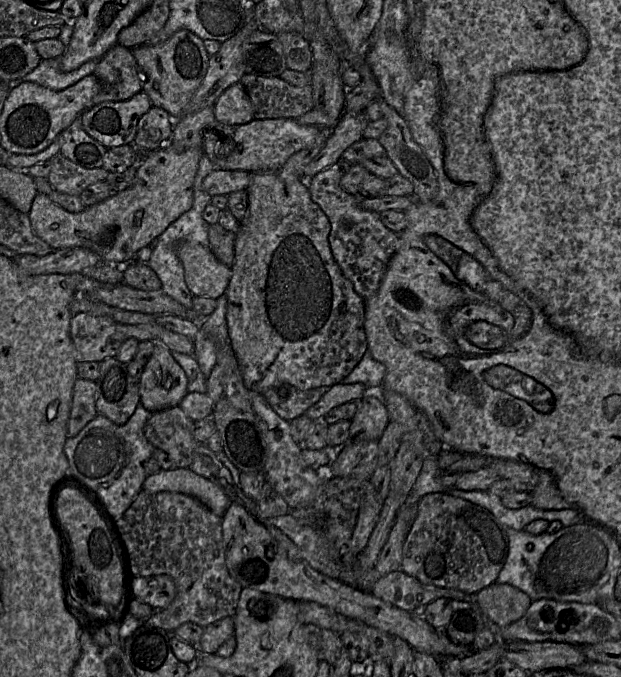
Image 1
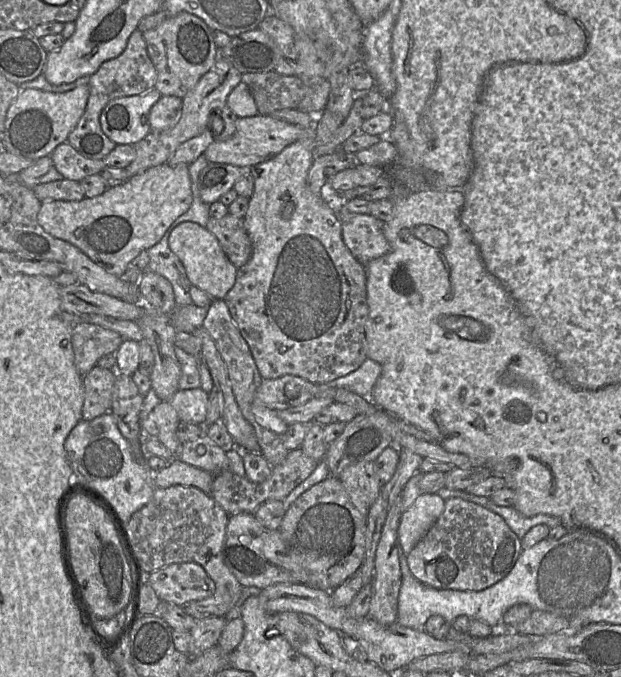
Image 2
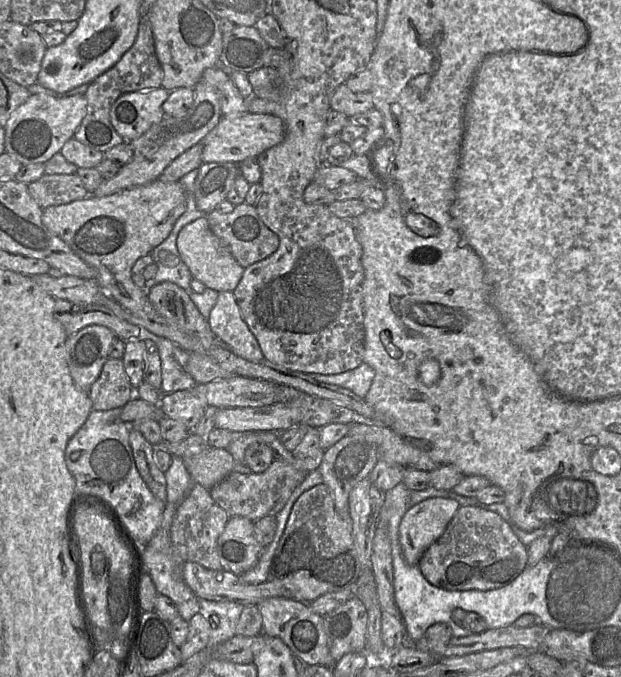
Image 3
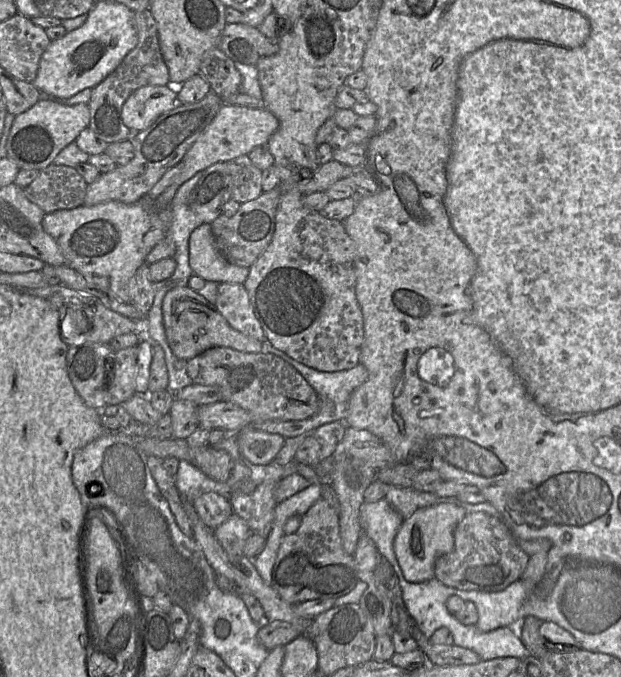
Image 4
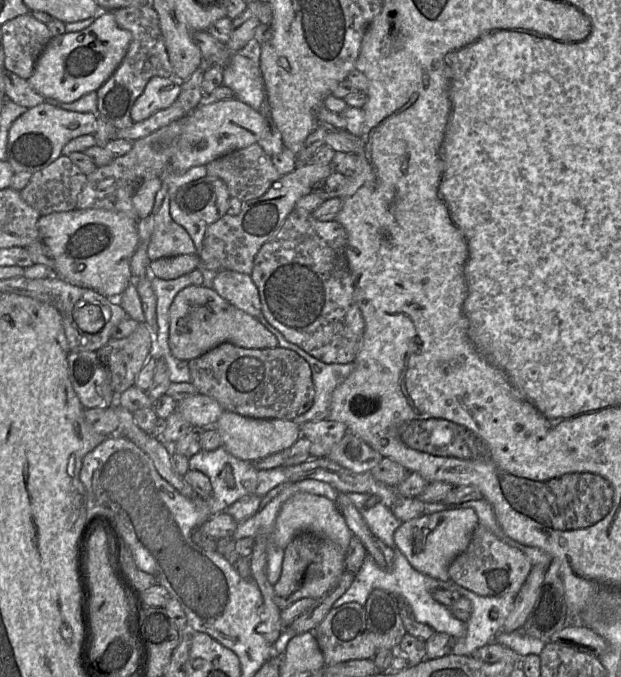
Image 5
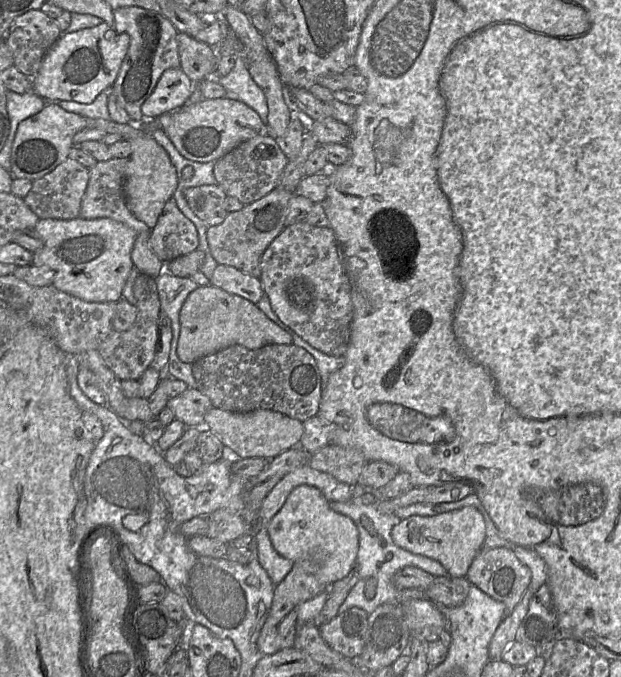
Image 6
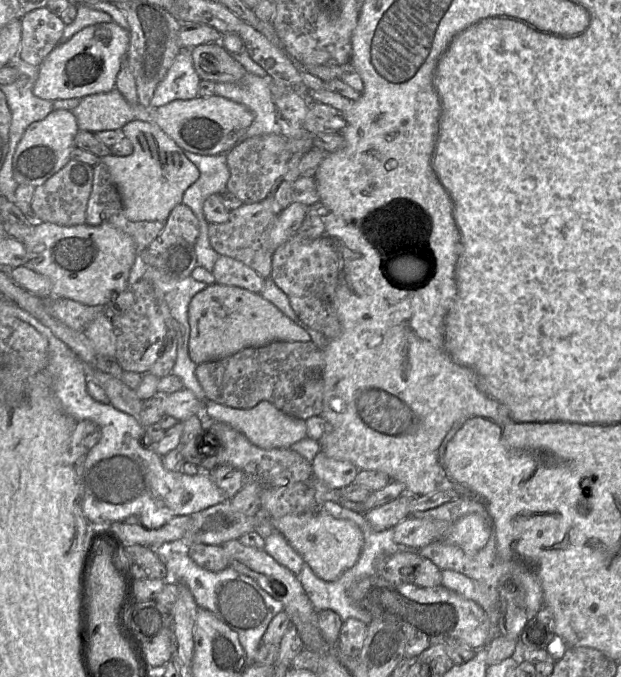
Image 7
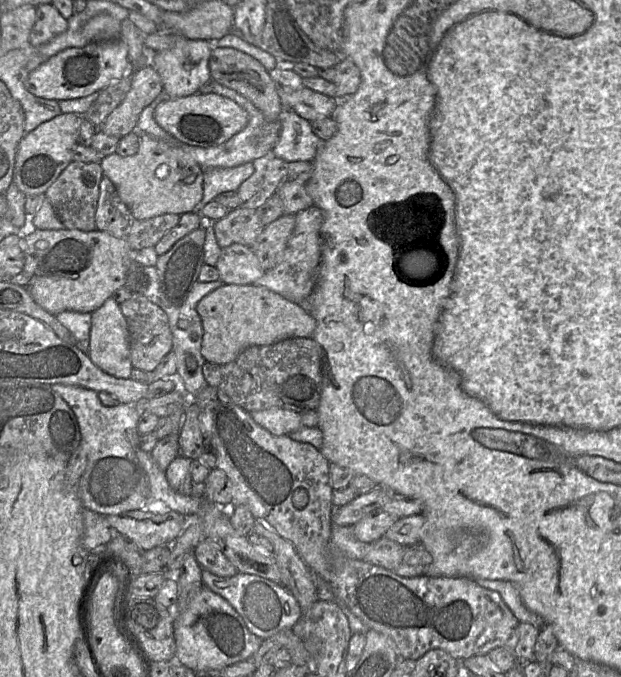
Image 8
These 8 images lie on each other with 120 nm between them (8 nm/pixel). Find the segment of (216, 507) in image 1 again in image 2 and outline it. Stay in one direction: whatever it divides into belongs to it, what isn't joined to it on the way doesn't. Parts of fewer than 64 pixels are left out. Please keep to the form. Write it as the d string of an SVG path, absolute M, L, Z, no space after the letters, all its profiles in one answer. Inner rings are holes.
M173 459L163 470L153 476L155 488L169 488L176 485L193 486L210 494L214 475L199 468Z

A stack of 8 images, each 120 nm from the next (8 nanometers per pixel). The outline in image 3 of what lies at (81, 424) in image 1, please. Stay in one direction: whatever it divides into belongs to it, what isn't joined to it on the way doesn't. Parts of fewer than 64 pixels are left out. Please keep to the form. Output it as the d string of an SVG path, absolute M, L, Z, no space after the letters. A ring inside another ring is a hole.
M122 358L106 361L98 379L90 387L88 396L95 411L122 408L135 396Z

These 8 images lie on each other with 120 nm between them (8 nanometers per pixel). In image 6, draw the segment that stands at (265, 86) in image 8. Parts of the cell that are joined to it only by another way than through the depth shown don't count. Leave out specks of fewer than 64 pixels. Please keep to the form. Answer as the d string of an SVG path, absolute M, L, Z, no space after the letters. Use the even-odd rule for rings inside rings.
M178 32L177 36L179 68L192 82L201 82L215 76L218 64L215 46L199 42L195 38Z

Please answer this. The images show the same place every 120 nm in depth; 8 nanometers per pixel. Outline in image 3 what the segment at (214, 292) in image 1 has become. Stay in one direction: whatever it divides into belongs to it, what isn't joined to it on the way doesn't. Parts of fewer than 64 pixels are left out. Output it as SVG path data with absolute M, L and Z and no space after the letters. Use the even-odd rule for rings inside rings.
M206 217L185 225L178 234L176 246L181 260L193 279L217 292L233 291L242 278L244 268L234 259L227 246L211 231Z

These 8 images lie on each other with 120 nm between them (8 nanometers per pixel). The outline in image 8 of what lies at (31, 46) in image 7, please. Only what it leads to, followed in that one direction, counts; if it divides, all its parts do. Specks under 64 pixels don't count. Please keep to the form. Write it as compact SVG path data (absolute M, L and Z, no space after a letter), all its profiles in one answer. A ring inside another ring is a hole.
M51 4L36 7L36 19L28 43L39 46L52 40L67 29L67 19Z

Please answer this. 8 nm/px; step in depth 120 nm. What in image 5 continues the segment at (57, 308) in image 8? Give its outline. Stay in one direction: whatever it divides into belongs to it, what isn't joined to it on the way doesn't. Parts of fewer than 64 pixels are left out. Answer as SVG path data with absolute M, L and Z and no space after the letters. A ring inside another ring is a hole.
M74 209L40 216L37 230L39 239L54 257L53 276L117 299L134 280L130 261L139 242L137 222L138 219L106 209Z

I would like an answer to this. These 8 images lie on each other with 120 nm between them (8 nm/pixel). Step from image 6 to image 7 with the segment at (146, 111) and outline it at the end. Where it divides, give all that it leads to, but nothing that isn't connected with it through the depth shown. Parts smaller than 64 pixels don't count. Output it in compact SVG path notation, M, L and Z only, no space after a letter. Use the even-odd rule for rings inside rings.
M182 49L157 85L149 107L156 109L174 100L189 100L198 97L200 81L193 67L190 49Z

